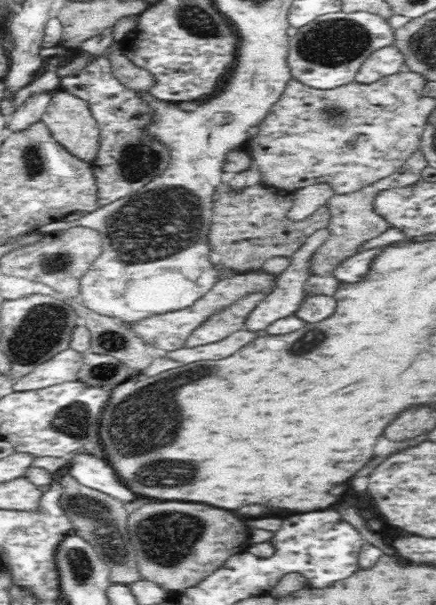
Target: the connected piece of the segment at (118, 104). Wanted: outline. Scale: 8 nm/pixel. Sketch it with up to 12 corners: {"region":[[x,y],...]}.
{"region":[[113,27],[80,44],[61,91],[85,101],[101,148],[91,165],[108,206],[165,174],[155,110],[121,85]]}

